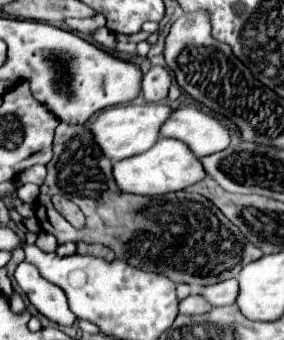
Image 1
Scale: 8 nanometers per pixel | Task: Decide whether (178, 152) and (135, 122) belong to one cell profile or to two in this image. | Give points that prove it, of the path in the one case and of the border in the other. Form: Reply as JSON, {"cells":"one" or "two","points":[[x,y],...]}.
{"cells":"two","points":[[112,163],[141,154],[141,152],[153,146],[159,138]]}

